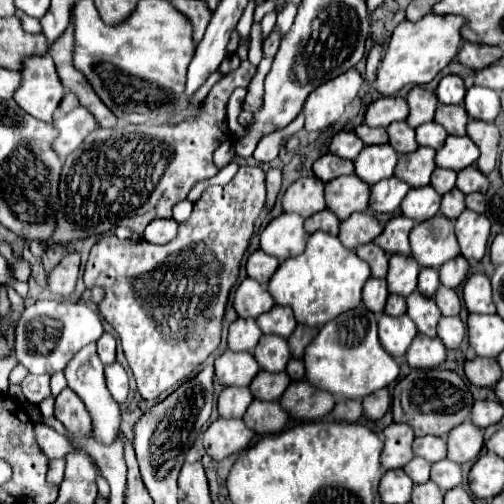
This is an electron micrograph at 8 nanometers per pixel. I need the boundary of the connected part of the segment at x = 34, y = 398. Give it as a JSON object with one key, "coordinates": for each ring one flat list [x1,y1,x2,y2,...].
{"coordinates":[[28,374,20,382,20,388,22,388,22,394,26,396,26,400,30,400,34,404,40,404,44,398,50,396,48,382,50,382,48,374,44,374,44,376,32,376,32,374]]}

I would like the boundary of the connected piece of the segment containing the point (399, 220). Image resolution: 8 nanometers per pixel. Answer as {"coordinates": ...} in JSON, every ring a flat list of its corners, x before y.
{"coordinates":[[394,216,382,230,382,234,374,240,386,254,410,254,408,234,414,228,412,218]]}

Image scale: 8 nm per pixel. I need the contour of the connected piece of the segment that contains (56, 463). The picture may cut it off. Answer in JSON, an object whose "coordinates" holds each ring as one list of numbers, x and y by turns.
{"coordinates":[[54,458,50,460,50,472,48,472,48,480,56,486,60,486,62,482,62,474,64,474,64,466,66,466,66,458]]}

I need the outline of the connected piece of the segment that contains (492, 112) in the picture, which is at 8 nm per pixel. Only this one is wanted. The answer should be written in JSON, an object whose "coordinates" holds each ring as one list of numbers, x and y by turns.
{"coordinates":[[472,86,466,92,464,106,466,106,466,112,470,118,492,122,500,114,500,96,496,90]]}

